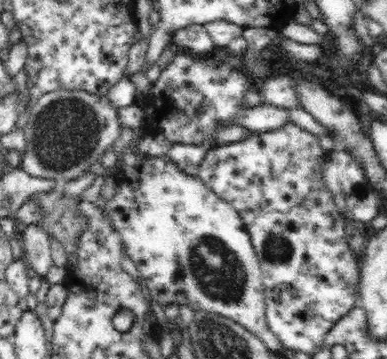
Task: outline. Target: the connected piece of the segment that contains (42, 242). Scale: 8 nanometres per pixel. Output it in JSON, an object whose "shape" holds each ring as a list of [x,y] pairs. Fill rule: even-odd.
{"shape":[[[27,225],[23,231],[24,251],[21,259],[26,262],[31,273],[45,277],[53,265],[48,235],[39,225]]]}

